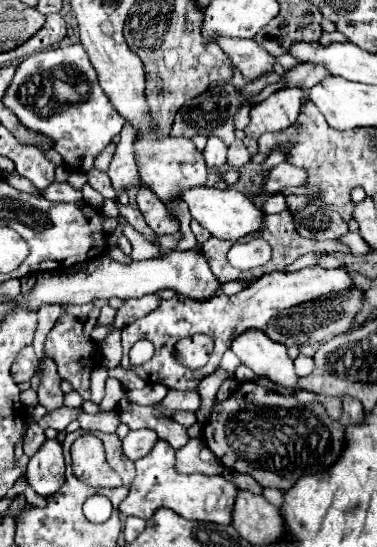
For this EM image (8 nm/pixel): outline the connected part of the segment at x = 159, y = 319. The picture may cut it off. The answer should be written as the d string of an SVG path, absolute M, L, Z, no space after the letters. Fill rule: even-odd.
M304 268L298 272L272 272L268 276L262 276L256 284L252 284L252 288L246 288L234 296L212 296L208 300L188 300L186 296L174 296L170 300L162 300L162 304L154 312L138 318L136 322L132 322L124 328L124 358L122 358L120 366L136 372L142 380L146 380L150 384L158 382L168 388L184 390L184 388L192 388L194 380L196 380L196 386L198 386L198 382L204 376L208 376L216 370L222 354L226 352L226 348L230 348L232 336L236 332L242 332L244 328L260 328L262 330L262 328L266 328L268 320L272 316L276 316L280 310L296 306L304 300L328 296L330 292L342 292L350 286L352 286L352 280L344 268L332 268L332 270ZM194 334L205 334L214 340L214 350L210 354L210 360L204 368L200 368L200 372L190 370L184 364L180 364L176 350L174 350L178 340ZM144 338L154 344L156 352L154 352L152 360L148 360L148 364L132 366L128 352L138 340L144 340Z

